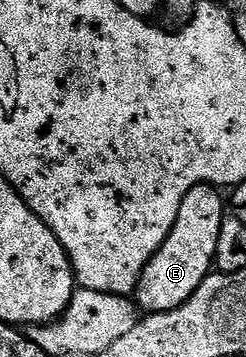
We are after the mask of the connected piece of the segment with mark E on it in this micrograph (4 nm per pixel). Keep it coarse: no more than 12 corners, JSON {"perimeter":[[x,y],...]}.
{"perimeter":[[194,185],[133,297],[144,314],[183,305],[212,272],[225,212]]}

